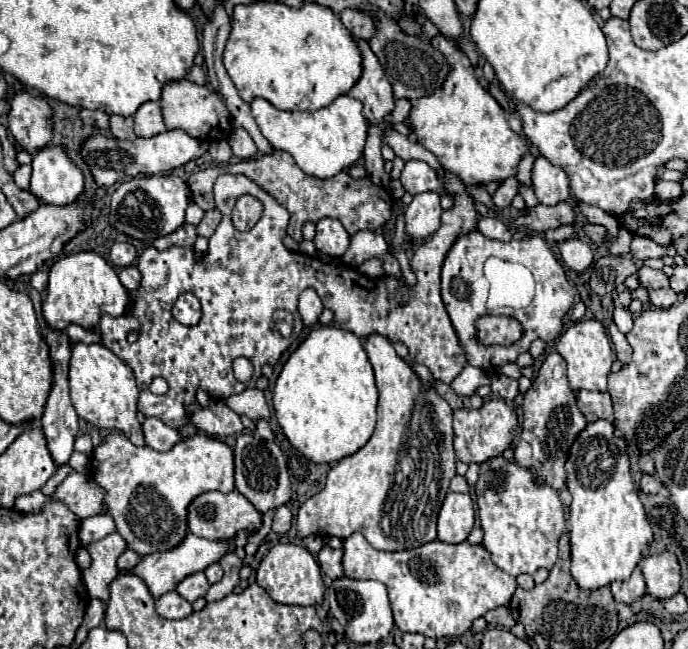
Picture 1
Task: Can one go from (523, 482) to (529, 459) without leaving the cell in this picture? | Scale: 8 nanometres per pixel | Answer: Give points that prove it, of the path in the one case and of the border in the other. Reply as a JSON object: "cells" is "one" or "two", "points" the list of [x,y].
{"cells":"two","points":[[514,460],[519,467],[526,469],[526,472],[531,472],[534,475],[534,480],[551,488]]}

